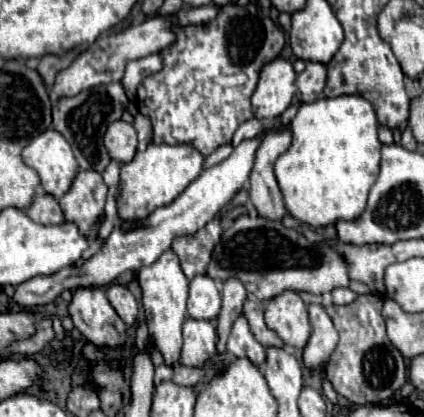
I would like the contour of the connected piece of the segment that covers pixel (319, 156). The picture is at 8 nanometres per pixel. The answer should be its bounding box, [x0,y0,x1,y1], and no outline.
[274,95,382,227]

